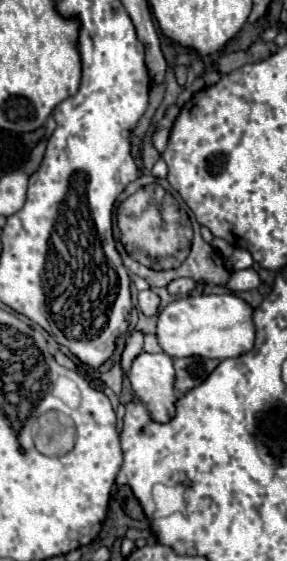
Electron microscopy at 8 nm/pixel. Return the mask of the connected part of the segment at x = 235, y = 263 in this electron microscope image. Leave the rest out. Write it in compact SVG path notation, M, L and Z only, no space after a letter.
M236 247L234 249L234 253L230 255L230 259L228 259L228 267L232 269L232 271L238 271L238 269L248 269L248 267L252 267L252 255L246 251L246 249L240 249L240 247Z

